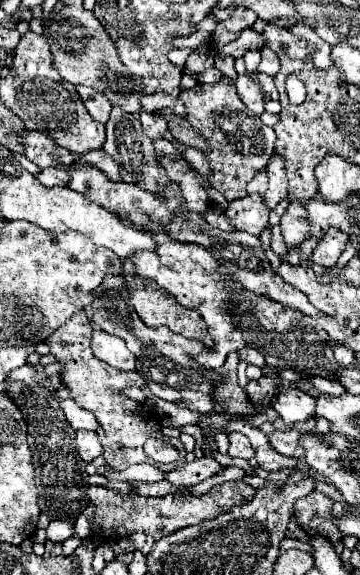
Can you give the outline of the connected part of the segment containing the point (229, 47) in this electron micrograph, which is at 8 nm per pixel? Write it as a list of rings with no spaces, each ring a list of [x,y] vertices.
[[[248,28],[235,39],[235,41],[231,41],[231,43],[227,43],[227,45],[221,45],[219,49],[217,49],[217,53],[221,55],[231,55],[231,57],[243,57],[247,51],[257,51],[257,49],[261,49],[265,43],[263,43],[263,35],[261,33],[257,33],[255,29]]]

